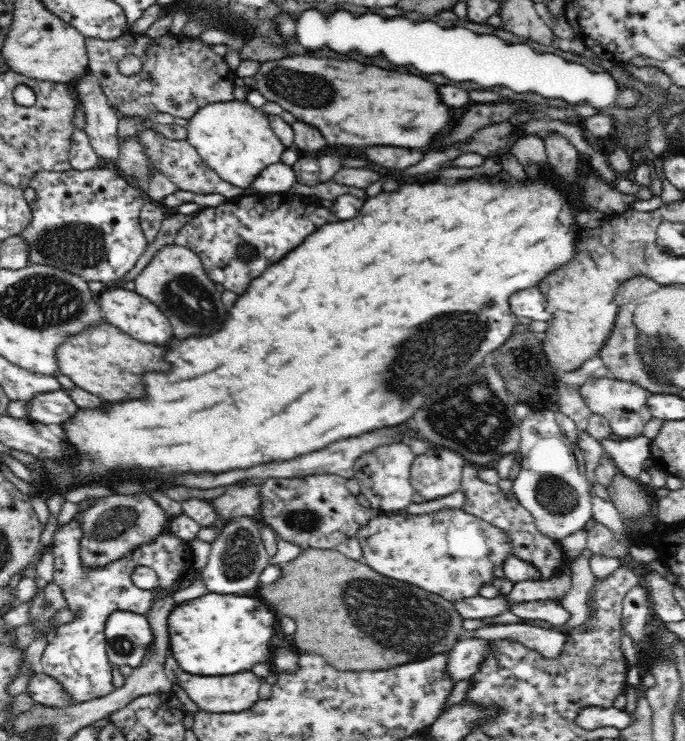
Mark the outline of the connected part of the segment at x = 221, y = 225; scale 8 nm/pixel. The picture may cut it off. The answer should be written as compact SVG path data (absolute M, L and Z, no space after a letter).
M262 189L250 194L238 195L226 198L216 207L202 208L196 214L191 215L190 220L176 233L175 243L188 247L197 254L202 261L205 273L215 284L222 284L226 290L242 294L246 286L252 282L252 278L258 278L266 266L272 262L278 262L280 256L284 258L292 248L296 248L300 242L304 242L306 236L316 232L320 226L328 222L338 222L338 216L323 207L317 201L311 200L309 195L290 193L268 193Z

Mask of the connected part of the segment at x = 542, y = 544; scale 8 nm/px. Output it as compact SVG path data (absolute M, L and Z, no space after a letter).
M466 464L464 467L460 491L464 495L465 501L460 510L500 529L509 540L511 555L516 563L534 566L540 580L552 580L560 572L560 568L568 563L562 543L556 542L552 537L538 530L535 519L517 501L515 495L506 499L496 484L489 484L477 479L475 476L478 470L480 469L477 465Z

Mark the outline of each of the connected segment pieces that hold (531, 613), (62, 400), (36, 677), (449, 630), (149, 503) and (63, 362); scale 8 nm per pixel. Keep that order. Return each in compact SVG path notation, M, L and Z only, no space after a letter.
M554 599L536 600L532 602L510 601L507 604L507 610L514 616L526 620L544 620L557 627L568 620L568 612L557 604Z
M58 390L32 397L30 402L25 402L24 409L32 421L58 426L70 420L70 416L76 414L78 407L66 393Z
M42 672L32 673L28 677L25 693L35 703L48 707L58 705L60 708L72 705L71 700L61 690L60 685L51 676L46 676Z
M310 547L301 549L296 558L280 567L280 576L270 584L259 584L256 596L262 598L262 602L276 616L290 616L296 622L298 630L292 636L294 638L292 642L296 644L296 648L322 654L326 662L338 670L354 672L375 668L382 670L394 664L406 664L431 658L436 654L448 652L456 644L456 637L464 631L463 618L458 616L453 603L444 600L440 594L426 592L417 586L411 584L408 586L404 582L396 582L392 578L376 574L372 568L368 568L367 564L352 560L334 549Z
M146 494L140 496L110 496L99 498L95 506L75 515L81 530L79 557L81 565L87 570L104 568L116 560L126 558L136 548L156 542L160 532L166 530L169 518L162 508Z
M96 322L80 332L84 338L68 338L56 348L55 361L61 375L67 376L80 388L90 394L96 394L102 400L124 400L138 398L144 394L142 384L138 382L138 374L146 370L168 370L168 364L162 360L164 350L158 346L150 346L144 342L136 342L128 334L116 330L116 326L108 326L108 322Z

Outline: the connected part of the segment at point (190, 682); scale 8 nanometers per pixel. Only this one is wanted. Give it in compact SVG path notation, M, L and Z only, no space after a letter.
M250 670L230 674L230 676L208 676L200 678L187 672L176 672L175 684L180 686L188 695L188 698L196 704L198 710L209 713L239 713L248 710L253 704L256 704L258 690L260 690L260 677L252 674Z

